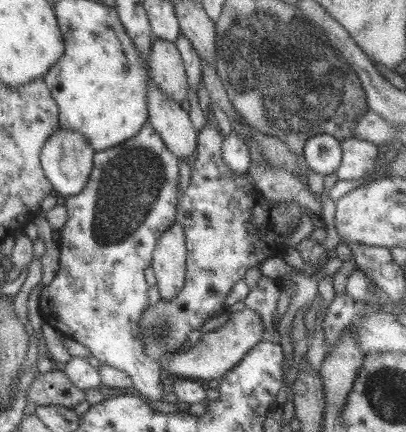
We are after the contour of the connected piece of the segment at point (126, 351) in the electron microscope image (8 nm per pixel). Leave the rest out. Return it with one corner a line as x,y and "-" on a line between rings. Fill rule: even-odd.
148,122
136,136
109,149
95,151
92,172
83,190
64,200
67,220
56,242
60,252
58,270
38,297
37,310
44,323
88,349
101,364
128,374
134,393
147,402
162,398
163,385
160,383
159,363
144,356
144,344
136,332
140,315
149,305
143,272
151,266
152,251
158,238
175,222
179,200
176,196
177,160

